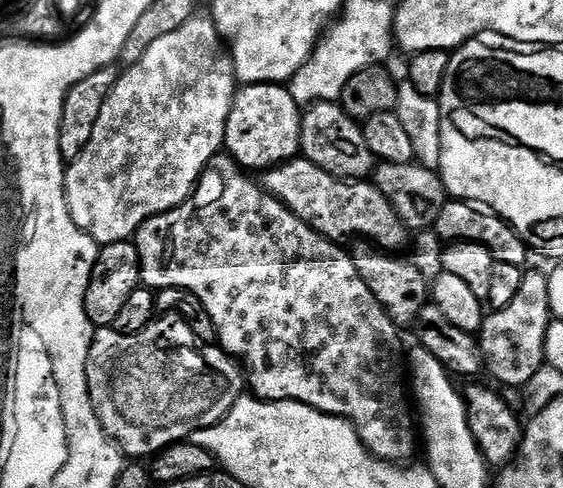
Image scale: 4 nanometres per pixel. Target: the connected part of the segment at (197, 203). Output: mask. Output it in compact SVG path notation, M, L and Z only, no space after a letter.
M219 153L205 166L201 180L193 188L193 193L187 201L183 201L178 207L173 207L169 211L164 211L162 215L151 217L142 227L139 227L135 242L141 262L142 284L150 289L178 287L195 293L195 297L203 301L203 309L207 309L211 321L215 321L217 343L221 350L226 351L233 356L234 360L243 364L243 375L247 380L248 390L250 387L257 394L254 396L258 400L274 403L284 399L293 399L325 415L338 415L340 419L346 419L357 430L357 436L361 438L370 455L376 459L382 459L384 463L408 464L412 460L409 458L416 451L418 454L419 435L415 430L415 415L411 410L411 399L407 394L406 380L403 378L402 332L381 308L379 301L371 293L371 289L367 289L363 277L359 277L359 269L355 269L352 254L346 248L345 251L341 248L344 246L338 245L332 239L325 239L315 229L308 227L291 209L285 207L276 196L269 194L264 186L258 180L256 183L252 177L254 178L252 174L243 170L241 164L232 155Z

